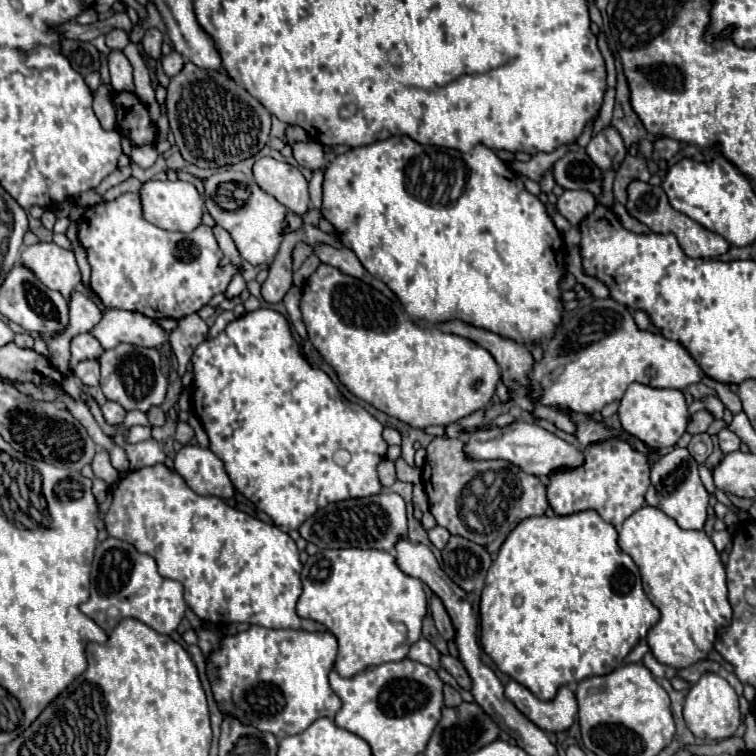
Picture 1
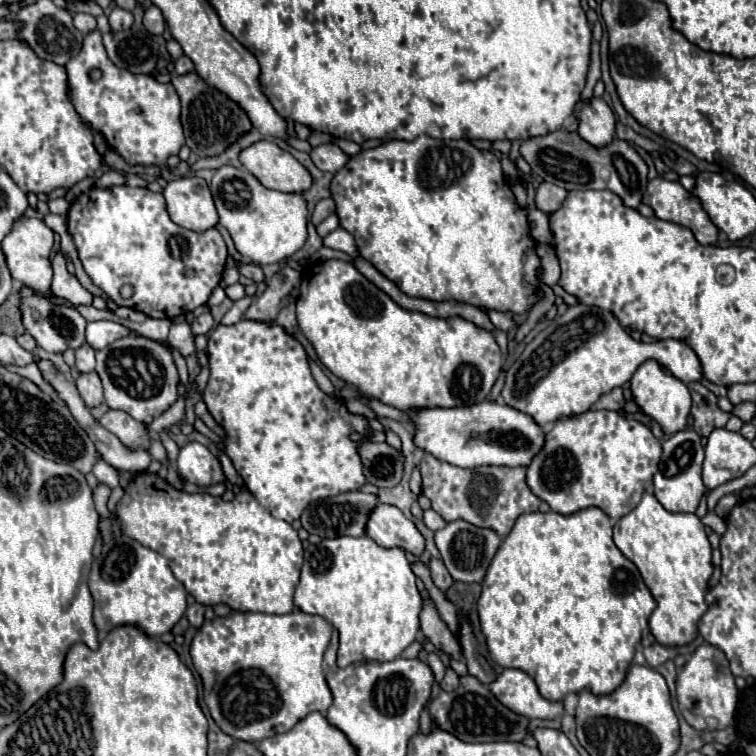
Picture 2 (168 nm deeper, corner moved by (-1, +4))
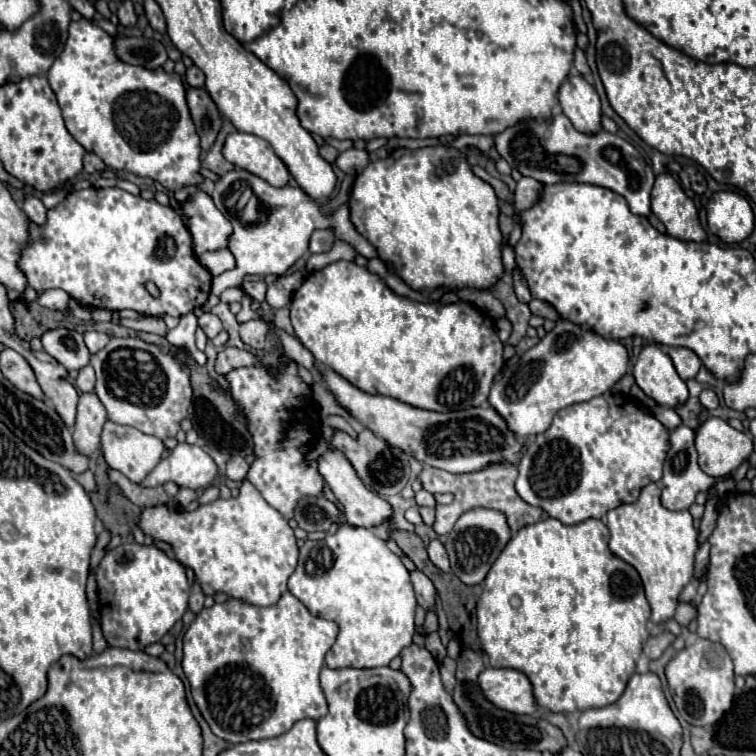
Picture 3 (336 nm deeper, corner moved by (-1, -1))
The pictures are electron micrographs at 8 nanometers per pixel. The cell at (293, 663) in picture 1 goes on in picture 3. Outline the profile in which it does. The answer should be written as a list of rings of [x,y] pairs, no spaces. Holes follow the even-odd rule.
[[[289,591],[281,595],[279,603],[273,607],[255,607],[229,599],[223,605],[215,603],[195,615],[195,621],[183,637],[183,671],[191,683],[191,695],[201,715],[217,737],[229,743],[259,741],[287,733],[299,719],[321,719],[327,713],[327,701],[319,685],[319,671],[325,653],[333,647],[335,639],[337,625],[313,617]]]

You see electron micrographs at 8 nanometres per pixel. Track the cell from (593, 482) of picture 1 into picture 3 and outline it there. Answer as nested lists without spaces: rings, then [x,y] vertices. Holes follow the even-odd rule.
[[[605,393],[591,401],[569,405],[555,415],[551,427],[537,435],[537,439],[527,447],[519,463],[515,489],[529,505],[541,507],[545,513],[565,525],[581,523],[589,517],[601,519],[609,509],[637,501],[645,485],[657,483],[661,479],[667,449],[669,431],[653,415],[643,411],[633,399]]]

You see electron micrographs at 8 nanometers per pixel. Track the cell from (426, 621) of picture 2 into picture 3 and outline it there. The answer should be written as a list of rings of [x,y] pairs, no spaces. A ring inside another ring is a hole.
[[[413,571],[411,573],[411,583],[415,587],[415,597],[417,597],[417,603],[425,609],[425,611],[431,611],[435,607],[435,587],[433,583],[421,573],[421,571]]]

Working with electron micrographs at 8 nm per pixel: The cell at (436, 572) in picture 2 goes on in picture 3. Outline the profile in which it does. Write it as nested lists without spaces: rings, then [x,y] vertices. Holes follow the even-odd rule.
[[[433,539],[433,541],[429,543],[427,553],[429,553],[429,559],[433,561],[433,565],[435,565],[437,569],[449,573],[449,557],[447,557],[447,553],[445,553],[445,547],[443,547],[437,539]]]

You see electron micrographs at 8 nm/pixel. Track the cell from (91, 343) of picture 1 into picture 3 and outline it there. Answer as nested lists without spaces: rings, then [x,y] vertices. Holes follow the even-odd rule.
[[[85,365],[83,369],[79,369],[79,375],[77,375],[77,379],[75,379],[75,385],[77,385],[77,389],[83,391],[83,393],[93,391],[93,387],[95,387],[95,371],[93,371],[91,365]]]

